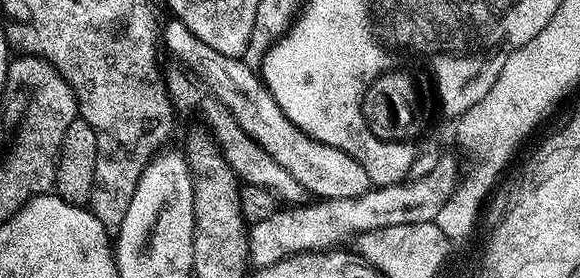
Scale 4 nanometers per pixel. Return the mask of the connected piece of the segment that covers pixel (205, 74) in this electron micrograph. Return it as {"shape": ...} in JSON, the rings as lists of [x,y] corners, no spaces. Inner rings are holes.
{"shape":[[[168,18],[162,23],[163,50],[165,47],[172,54],[169,56],[173,60],[187,65],[200,76],[210,94],[222,101],[226,109],[230,109],[234,121],[238,121],[245,133],[259,147],[266,149],[266,153],[270,153],[270,157],[274,157],[274,161],[278,161],[278,165],[282,165],[282,169],[286,169],[286,173],[290,173],[290,177],[294,177],[294,181],[298,181],[309,196],[317,200],[354,199],[373,190],[374,185],[366,169],[357,159],[350,157],[342,149],[334,149],[325,143],[309,139],[293,127],[292,122],[274,101],[263,78],[255,70],[248,68],[243,58],[235,59],[218,53],[218,49],[206,45],[206,41],[194,37],[194,33],[190,33],[190,29],[186,29],[180,19]]]}

